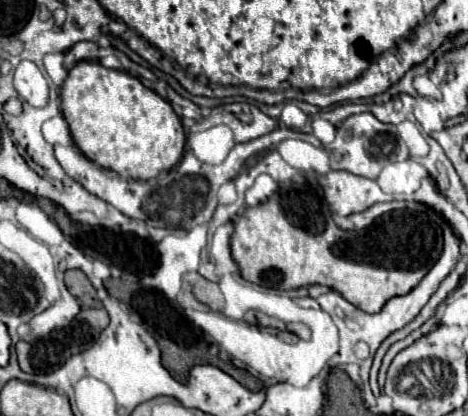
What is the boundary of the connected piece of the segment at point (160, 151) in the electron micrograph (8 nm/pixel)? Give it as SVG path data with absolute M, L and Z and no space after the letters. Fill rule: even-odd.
M78 62L62 84L60 108L84 156L124 178L156 178L184 154L186 132L172 106L128 72L104 68L100 62Z

